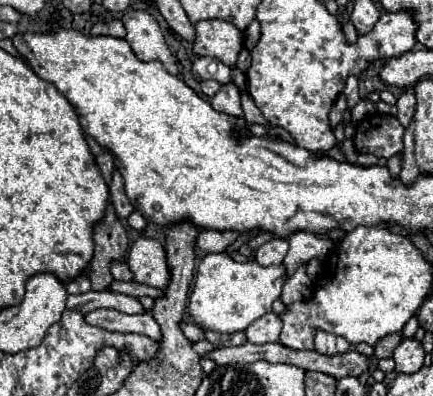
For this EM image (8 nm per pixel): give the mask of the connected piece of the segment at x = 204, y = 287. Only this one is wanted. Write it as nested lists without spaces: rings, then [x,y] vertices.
[[[209,253],[197,271],[195,287],[189,301],[189,313],[193,321],[217,333],[235,333],[245,331],[255,319],[271,311],[273,301],[281,297],[281,289],[287,281],[285,265],[263,267],[257,261],[237,263],[227,253]]]

